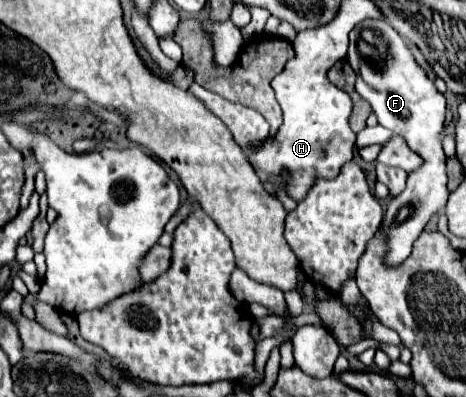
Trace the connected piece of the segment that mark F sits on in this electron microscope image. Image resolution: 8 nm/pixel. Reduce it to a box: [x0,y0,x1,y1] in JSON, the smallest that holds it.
[346,20,448,266]

